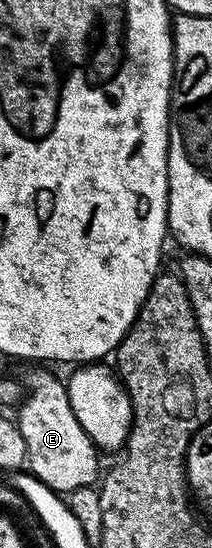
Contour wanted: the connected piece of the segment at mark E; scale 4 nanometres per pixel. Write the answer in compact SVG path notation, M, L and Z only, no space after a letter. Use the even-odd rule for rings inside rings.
M51 368L31 369L35 370L29 371L21 378L25 397L23 405L17 410L17 425L25 440L26 465L30 473L60 496L72 494L77 488L95 486L100 477L101 454L85 432L85 428L81 428L77 416L73 416L64 379L59 379Z

